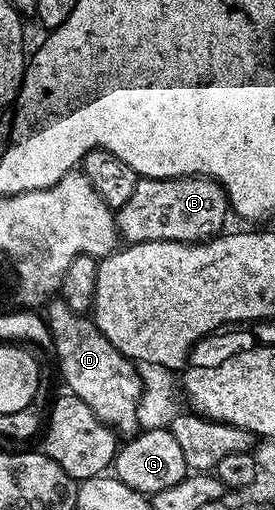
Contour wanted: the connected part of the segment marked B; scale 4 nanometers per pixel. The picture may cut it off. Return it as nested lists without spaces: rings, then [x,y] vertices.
[[[138,177],[131,198],[115,210],[118,235],[129,244],[134,242],[207,242],[226,229],[225,217],[230,217],[230,214],[229,197],[225,189],[214,178],[199,177]]]

